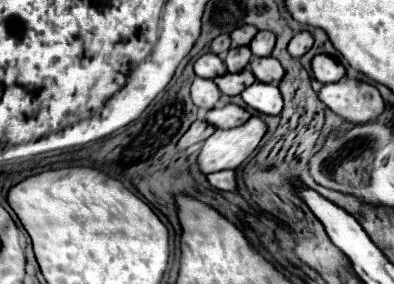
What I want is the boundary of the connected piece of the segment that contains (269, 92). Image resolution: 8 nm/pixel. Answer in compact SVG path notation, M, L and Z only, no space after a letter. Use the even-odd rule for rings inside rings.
M256 81L248 89L244 89L242 99L250 109L254 109L258 113L278 115L282 111L282 97L274 83Z

